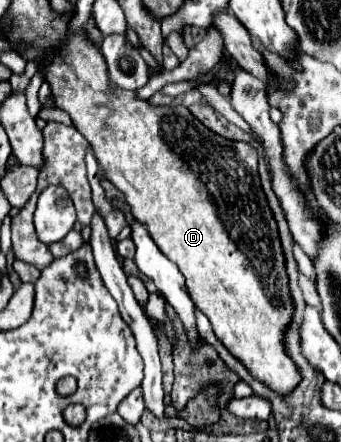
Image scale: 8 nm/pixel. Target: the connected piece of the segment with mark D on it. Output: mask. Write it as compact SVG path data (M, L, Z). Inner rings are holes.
M84 33L74 35L68 39L68 43L60 49L60 53L54 57L52 65L48 67L46 79L50 83L54 101L58 109L64 109L72 121L74 127L88 139L88 143L94 149L94 155L98 159L100 171L104 173L104 177L108 181L112 181L112 185L116 189L120 189L126 197L126 203L130 205L130 211L134 215L134 219L142 221L142 225L146 225L152 241L158 245L158 249L178 265L180 273L186 279L186 289L194 301L194 305L210 319L214 335L218 337L218 341L222 341L226 345L226 349L238 357L238 361L242 361L242 365L246 365L246 369L252 373L252 377L258 377L258 381L266 383L268 389L274 389L274 393L278 395L288 395L292 393L294 387L298 387L298 381L302 381L302 375L298 373L298 367L294 365L294 361L290 359L290 355L286 353L286 329L292 323L294 317L294 301L290 295L290 287L288 287L288 273L286 273L286 259L284 259L284 251L282 251L282 243L280 243L280 235L278 235L278 225L276 219L272 215L272 209L266 201L266 195L262 191L260 185L260 175L258 175L258 151L244 143L244 141L232 141L226 139L222 135L216 135L214 131L210 131L208 127L204 127L192 113L188 107L184 105L164 105L164 107L152 107L146 101L138 101L134 91L122 91L122 89L110 89L108 87L108 71L106 71L106 61L100 53L100 49L96 49Z

